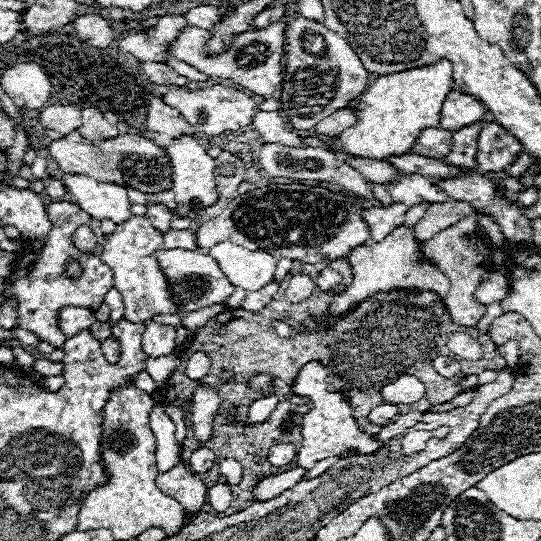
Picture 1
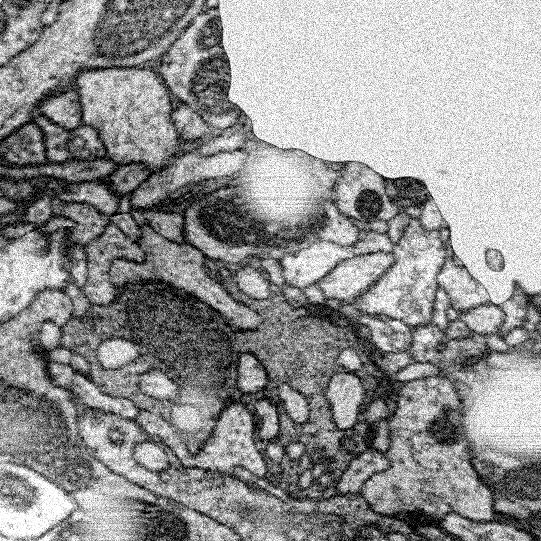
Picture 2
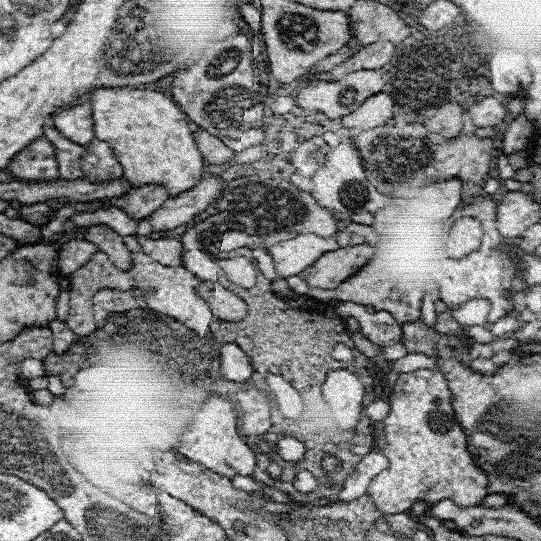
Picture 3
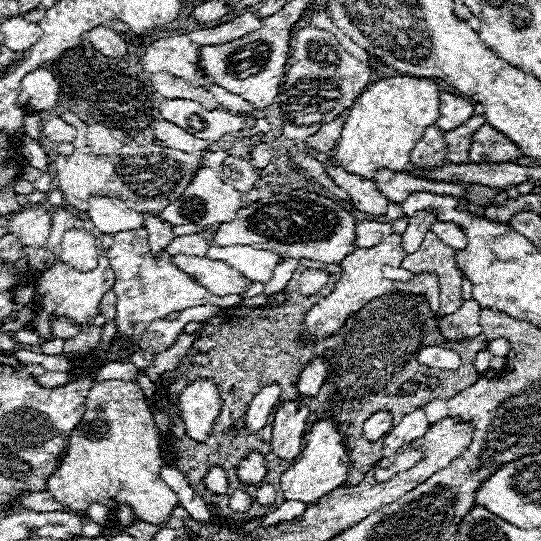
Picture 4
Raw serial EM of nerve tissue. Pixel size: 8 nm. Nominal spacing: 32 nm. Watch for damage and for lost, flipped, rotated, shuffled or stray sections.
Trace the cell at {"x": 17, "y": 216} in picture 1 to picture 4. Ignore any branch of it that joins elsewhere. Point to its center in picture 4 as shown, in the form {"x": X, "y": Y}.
{"x": 30, "y": 223}

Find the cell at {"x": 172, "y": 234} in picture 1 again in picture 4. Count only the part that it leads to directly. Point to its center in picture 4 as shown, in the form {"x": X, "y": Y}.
{"x": 192, "y": 245}

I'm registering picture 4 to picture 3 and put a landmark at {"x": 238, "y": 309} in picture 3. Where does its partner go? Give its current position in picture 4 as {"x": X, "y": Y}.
{"x": 315, "y": 320}

